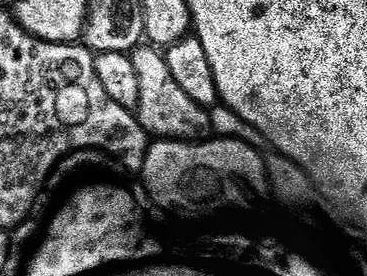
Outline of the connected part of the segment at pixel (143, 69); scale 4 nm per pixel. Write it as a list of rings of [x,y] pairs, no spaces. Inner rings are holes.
[[[146,46],[137,55],[139,70],[139,102],[137,115],[139,123],[155,138],[187,140],[199,138],[203,131],[211,128],[211,112],[199,105],[176,82],[168,57],[158,47]]]

